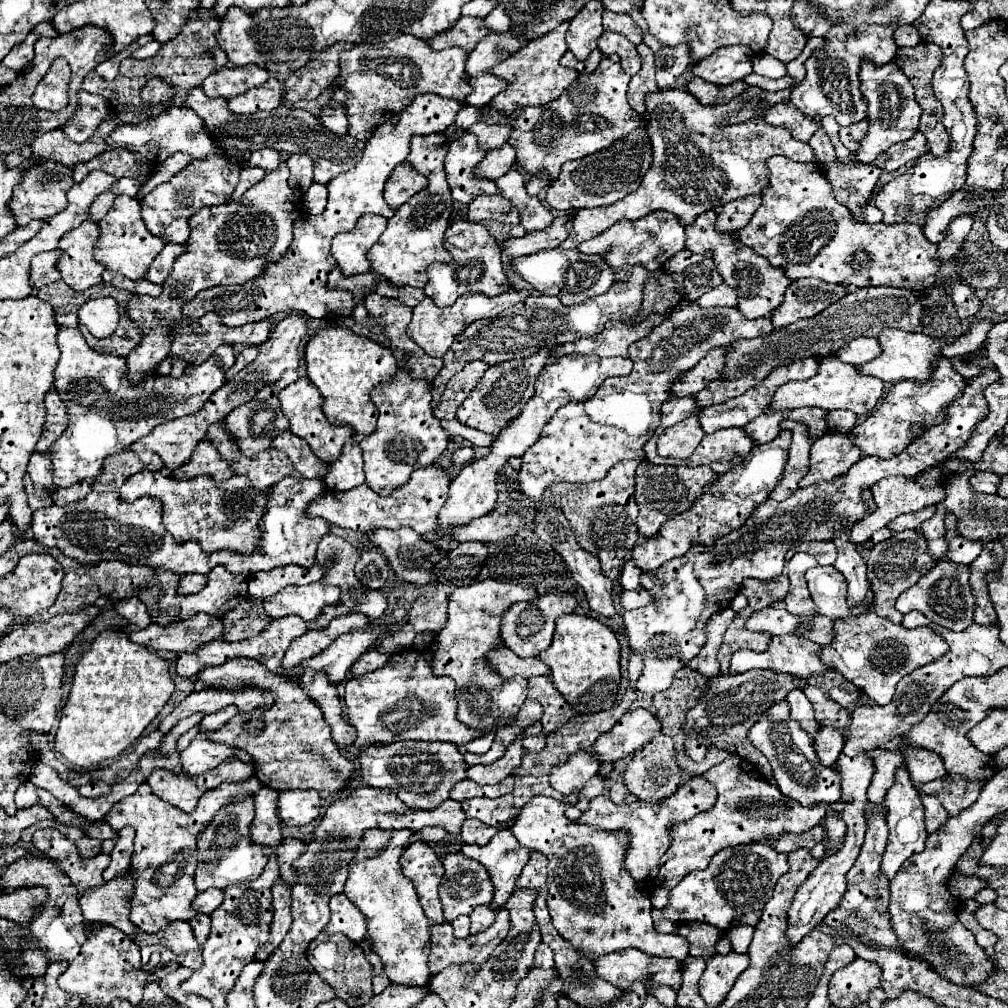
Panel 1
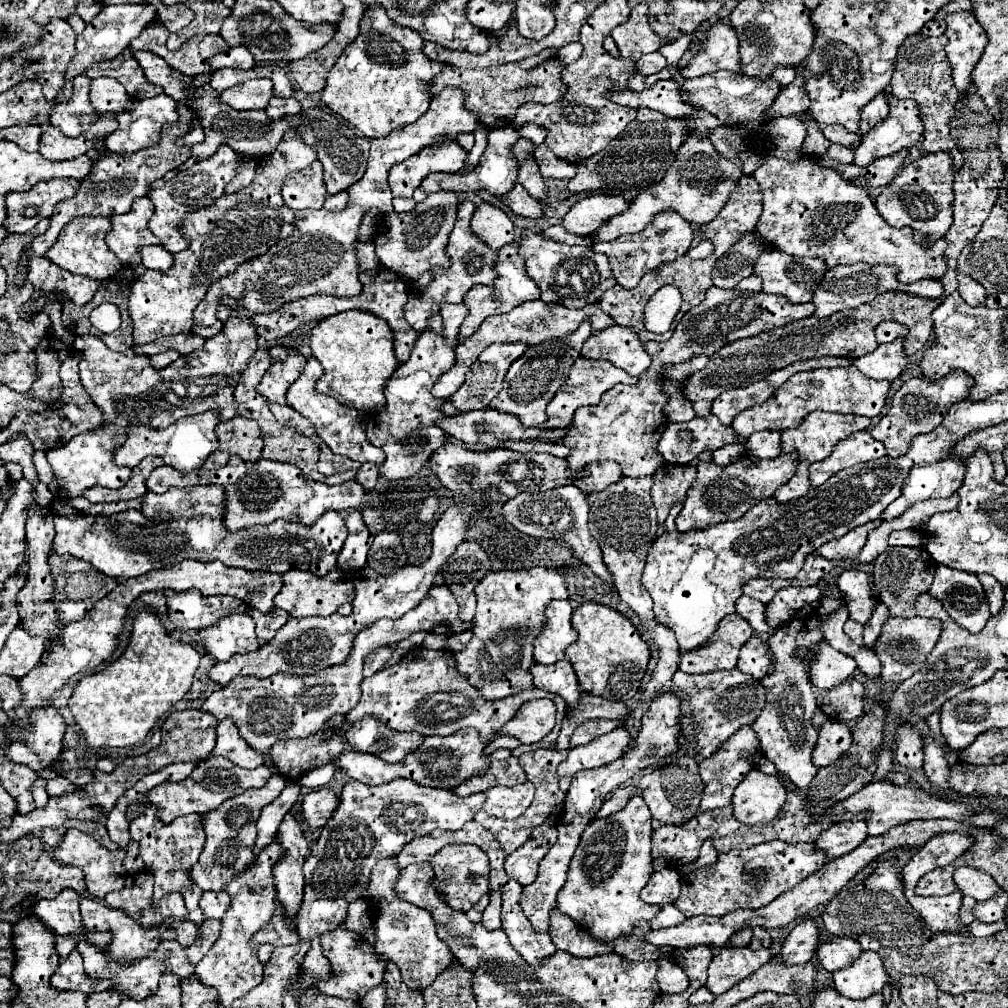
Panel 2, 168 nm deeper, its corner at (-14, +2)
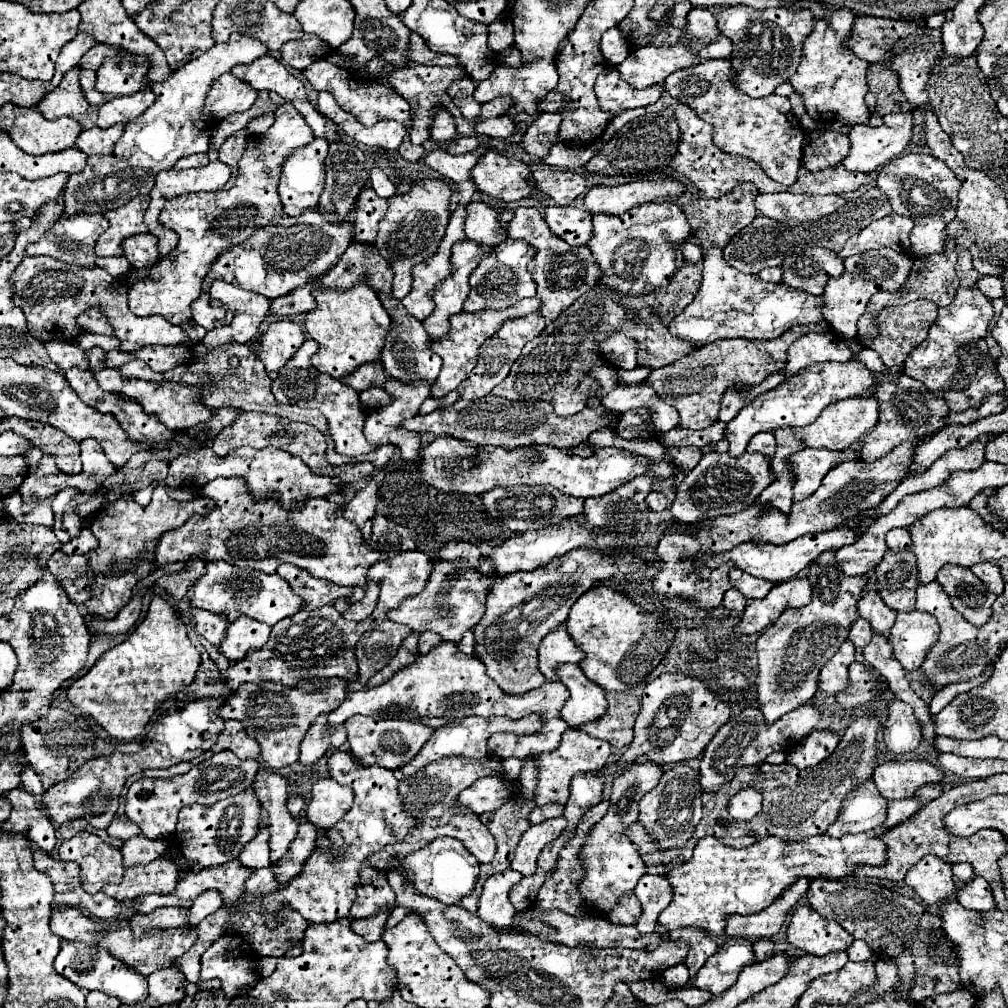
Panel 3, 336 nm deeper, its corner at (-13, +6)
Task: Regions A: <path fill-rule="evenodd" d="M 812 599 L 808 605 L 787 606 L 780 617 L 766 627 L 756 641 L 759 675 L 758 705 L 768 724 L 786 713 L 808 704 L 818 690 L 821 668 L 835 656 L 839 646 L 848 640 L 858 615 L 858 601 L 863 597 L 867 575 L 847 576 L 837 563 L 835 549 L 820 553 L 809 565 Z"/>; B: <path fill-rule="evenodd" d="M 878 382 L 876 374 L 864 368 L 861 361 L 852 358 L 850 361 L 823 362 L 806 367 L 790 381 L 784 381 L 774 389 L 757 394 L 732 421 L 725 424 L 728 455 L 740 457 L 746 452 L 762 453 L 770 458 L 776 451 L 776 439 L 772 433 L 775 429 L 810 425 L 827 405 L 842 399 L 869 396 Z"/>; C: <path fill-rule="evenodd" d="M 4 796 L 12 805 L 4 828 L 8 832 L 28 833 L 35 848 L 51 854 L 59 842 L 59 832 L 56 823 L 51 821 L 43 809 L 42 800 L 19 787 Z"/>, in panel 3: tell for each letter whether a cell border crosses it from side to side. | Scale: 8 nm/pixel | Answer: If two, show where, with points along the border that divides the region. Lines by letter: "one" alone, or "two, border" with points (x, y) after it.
A: one
B: two, border (771, 432), (762, 431), (755, 434), (746, 444), (746, 451)
C: one

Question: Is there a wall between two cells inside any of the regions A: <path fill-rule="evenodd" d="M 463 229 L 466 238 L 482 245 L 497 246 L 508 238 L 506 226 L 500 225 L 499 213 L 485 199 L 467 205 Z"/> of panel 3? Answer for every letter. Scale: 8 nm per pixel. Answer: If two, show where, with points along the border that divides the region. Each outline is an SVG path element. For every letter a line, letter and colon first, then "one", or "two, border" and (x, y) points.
A: one

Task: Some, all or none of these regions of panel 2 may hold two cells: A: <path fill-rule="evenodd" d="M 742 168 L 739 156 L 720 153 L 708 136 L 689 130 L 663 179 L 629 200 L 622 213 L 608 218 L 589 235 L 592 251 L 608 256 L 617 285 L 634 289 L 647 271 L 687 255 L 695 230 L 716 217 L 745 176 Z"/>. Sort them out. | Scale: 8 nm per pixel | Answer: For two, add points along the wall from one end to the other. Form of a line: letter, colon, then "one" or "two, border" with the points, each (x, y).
A: two, border (696, 228), (669, 209), (660, 212), (637, 232), (620, 234), (591, 246)

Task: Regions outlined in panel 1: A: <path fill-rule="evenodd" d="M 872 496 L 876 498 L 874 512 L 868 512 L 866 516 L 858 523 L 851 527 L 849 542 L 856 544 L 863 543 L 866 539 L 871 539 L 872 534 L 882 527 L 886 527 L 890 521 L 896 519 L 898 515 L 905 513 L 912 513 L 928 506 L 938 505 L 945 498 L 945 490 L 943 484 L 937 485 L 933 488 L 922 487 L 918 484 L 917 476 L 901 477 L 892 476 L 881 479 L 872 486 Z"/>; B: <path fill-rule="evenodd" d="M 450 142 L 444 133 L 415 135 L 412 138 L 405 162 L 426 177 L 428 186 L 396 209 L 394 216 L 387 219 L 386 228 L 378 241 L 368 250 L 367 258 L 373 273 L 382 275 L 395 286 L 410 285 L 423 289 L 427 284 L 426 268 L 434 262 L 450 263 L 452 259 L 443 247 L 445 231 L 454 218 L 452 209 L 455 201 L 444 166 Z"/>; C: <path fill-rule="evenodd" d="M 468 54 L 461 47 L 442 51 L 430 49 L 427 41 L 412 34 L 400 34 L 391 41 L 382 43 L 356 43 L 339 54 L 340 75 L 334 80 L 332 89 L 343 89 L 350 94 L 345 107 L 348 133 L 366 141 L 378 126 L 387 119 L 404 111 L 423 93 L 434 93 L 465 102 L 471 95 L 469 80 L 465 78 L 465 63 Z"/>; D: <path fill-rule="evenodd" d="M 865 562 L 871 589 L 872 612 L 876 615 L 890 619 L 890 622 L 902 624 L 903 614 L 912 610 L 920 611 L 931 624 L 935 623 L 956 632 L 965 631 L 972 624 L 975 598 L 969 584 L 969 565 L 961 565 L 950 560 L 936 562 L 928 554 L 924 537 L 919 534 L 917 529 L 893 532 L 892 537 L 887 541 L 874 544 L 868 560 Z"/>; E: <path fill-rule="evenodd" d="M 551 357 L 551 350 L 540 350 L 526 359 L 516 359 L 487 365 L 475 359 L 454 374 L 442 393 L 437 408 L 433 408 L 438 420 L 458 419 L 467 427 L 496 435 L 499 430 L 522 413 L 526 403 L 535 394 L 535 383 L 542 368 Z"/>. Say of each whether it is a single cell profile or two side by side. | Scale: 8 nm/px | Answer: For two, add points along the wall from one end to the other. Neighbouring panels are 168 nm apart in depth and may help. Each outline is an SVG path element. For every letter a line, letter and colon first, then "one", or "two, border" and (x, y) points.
A: one
B: one
C: one
D: two, border (937, 562), (895, 600), (895, 608), (903, 613)
E: two, border (490, 366), (459, 405), (455, 412), (455, 418)

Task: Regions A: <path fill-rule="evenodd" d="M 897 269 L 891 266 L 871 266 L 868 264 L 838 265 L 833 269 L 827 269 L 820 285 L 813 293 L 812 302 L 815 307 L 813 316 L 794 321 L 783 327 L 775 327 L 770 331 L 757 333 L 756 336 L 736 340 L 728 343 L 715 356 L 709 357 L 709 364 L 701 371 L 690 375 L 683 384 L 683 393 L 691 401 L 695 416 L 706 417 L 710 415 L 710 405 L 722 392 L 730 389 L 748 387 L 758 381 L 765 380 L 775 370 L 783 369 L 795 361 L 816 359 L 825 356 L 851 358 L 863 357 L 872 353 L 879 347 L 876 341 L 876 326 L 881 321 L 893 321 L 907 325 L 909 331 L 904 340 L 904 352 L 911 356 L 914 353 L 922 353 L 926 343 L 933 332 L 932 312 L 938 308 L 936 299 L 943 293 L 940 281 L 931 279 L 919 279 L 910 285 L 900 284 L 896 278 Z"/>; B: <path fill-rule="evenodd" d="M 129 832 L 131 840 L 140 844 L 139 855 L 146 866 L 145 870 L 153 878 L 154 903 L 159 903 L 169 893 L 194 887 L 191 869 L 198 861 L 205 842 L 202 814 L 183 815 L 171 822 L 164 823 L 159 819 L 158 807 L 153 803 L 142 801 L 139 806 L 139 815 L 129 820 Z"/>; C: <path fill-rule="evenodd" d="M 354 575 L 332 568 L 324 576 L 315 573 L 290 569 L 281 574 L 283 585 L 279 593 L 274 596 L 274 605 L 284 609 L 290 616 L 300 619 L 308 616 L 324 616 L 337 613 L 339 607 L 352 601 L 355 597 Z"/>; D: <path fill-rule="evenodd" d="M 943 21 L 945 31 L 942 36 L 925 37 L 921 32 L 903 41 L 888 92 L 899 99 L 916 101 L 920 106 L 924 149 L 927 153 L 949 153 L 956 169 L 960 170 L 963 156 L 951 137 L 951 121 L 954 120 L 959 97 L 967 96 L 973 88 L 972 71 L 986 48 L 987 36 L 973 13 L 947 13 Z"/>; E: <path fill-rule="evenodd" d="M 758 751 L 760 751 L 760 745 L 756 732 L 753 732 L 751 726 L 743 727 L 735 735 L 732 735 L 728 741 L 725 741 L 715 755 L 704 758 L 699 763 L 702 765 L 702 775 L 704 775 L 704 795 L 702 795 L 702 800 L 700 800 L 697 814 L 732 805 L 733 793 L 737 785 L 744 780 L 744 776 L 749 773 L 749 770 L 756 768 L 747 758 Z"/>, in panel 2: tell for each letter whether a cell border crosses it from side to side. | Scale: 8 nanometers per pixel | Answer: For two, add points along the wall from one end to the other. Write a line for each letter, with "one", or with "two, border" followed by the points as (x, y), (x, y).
A: two, border (935, 299), (907, 291), (885, 290), (858, 306), (845, 308), (827, 316), (812, 316)
B: one
C: one
D: two, border (944, 34), (947, 39), (944, 50), (949, 62), (951, 81), (961, 96)
E: one

